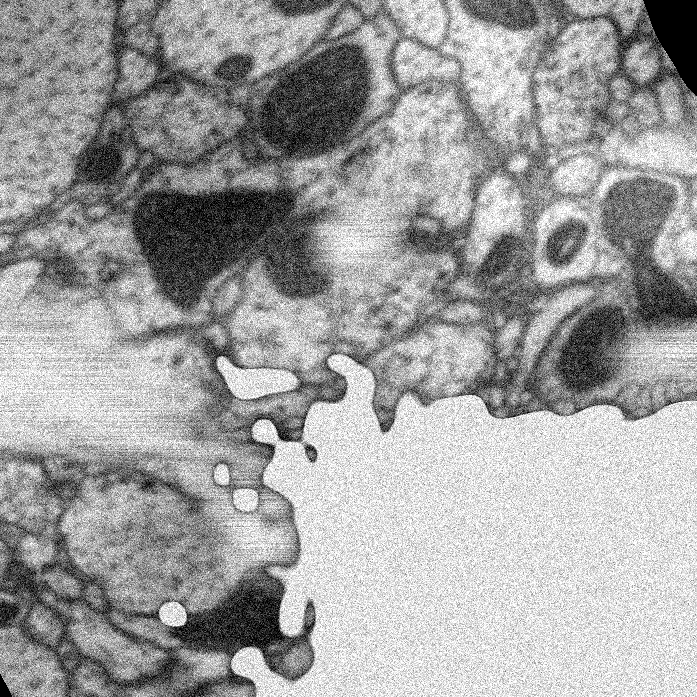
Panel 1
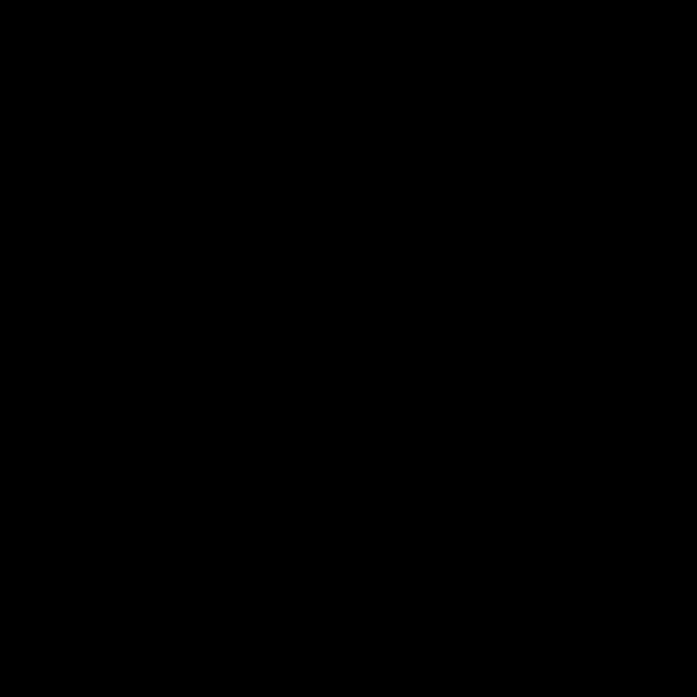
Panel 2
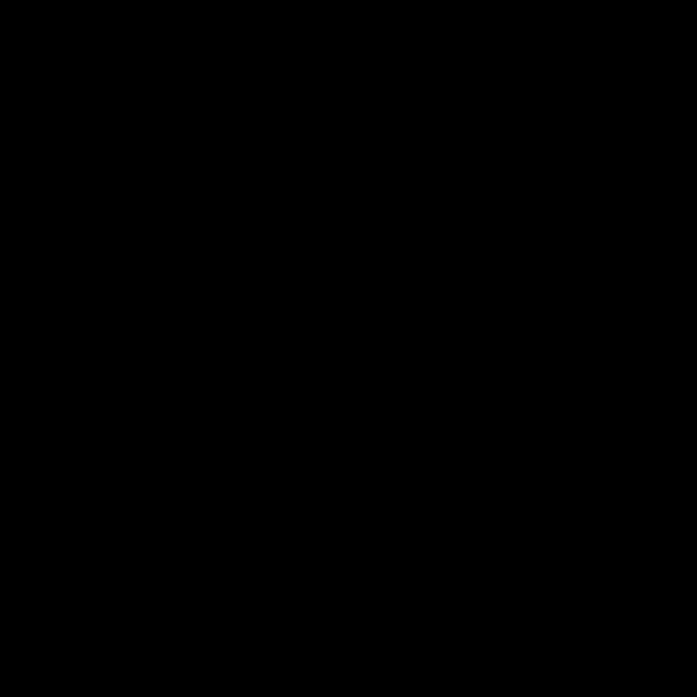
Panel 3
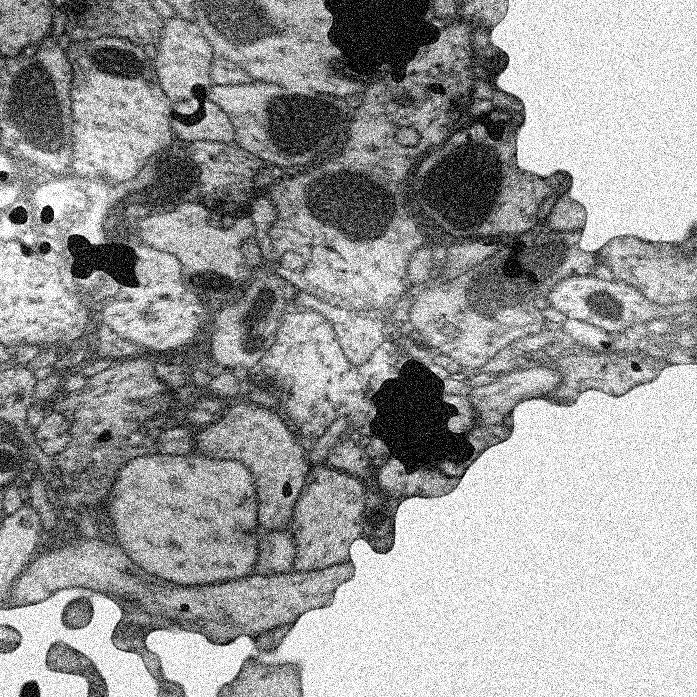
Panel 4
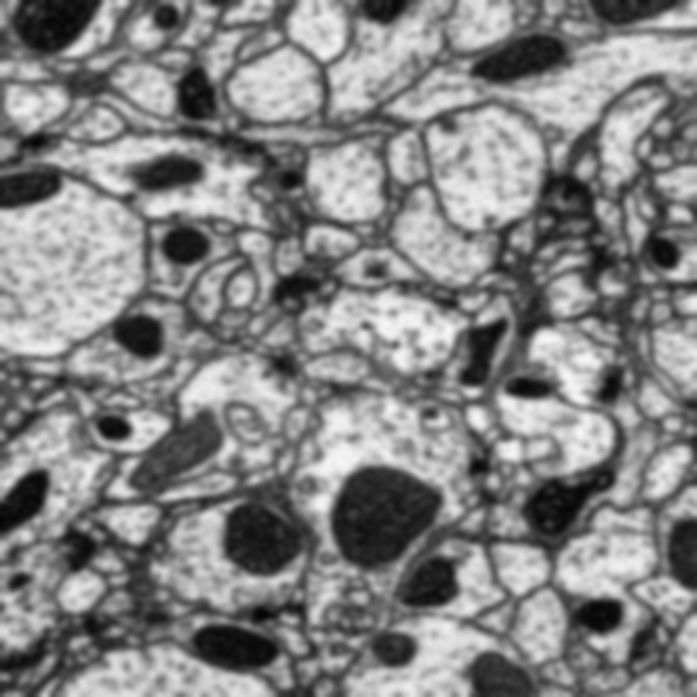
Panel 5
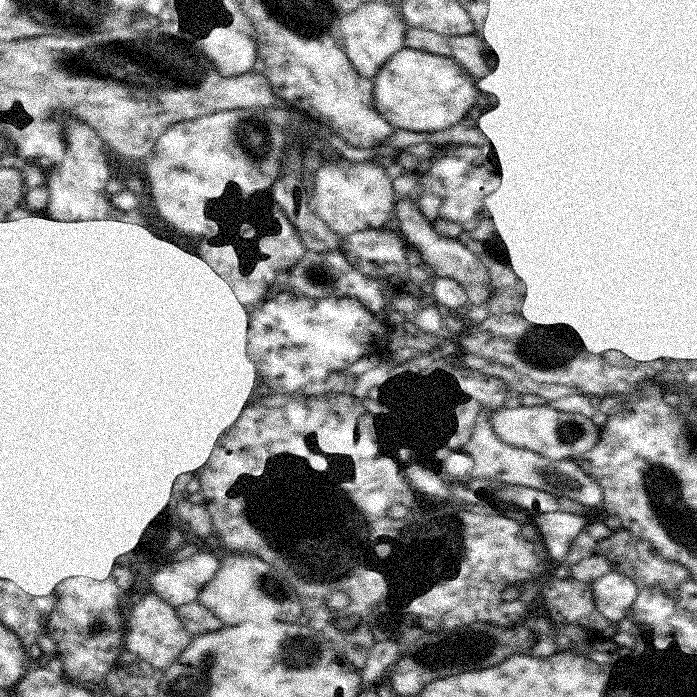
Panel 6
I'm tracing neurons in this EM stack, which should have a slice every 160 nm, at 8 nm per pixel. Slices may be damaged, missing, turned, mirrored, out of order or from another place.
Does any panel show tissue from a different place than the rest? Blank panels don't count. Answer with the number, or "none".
none

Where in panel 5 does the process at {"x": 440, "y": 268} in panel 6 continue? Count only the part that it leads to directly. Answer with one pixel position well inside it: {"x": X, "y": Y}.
{"x": 207, "y": 299}

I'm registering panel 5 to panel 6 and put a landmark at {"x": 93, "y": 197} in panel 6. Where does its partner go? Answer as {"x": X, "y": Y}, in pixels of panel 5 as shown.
{"x": 603, "y": 197}

